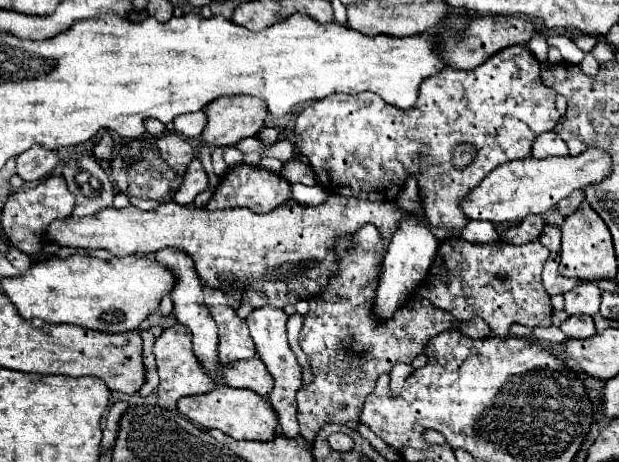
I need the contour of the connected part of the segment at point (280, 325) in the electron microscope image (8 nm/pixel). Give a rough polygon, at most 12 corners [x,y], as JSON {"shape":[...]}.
{"shape":[[283,309],[247,317],[257,353],[275,379],[269,395],[285,437],[299,435],[301,367]]}

